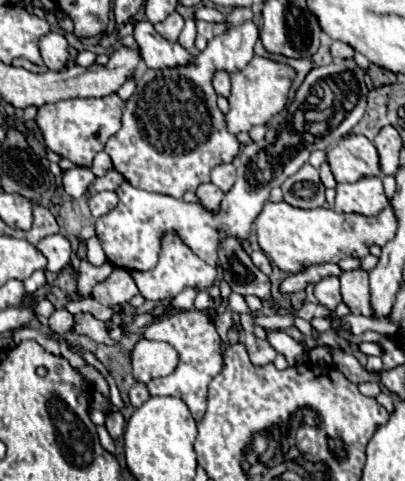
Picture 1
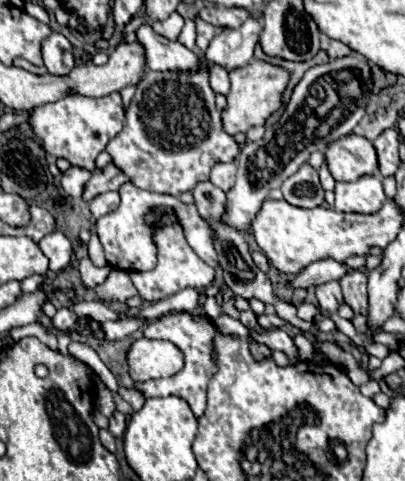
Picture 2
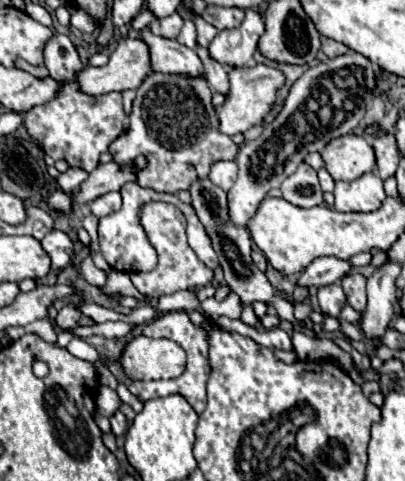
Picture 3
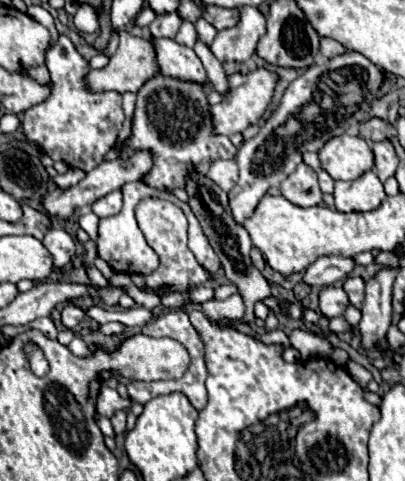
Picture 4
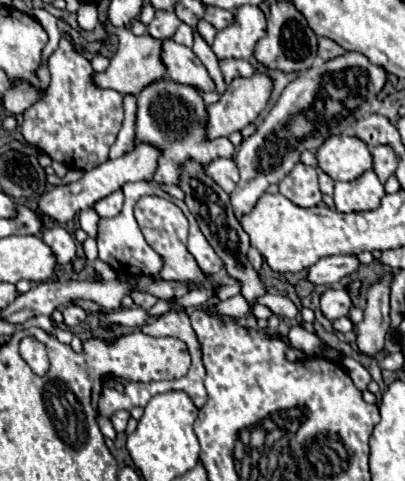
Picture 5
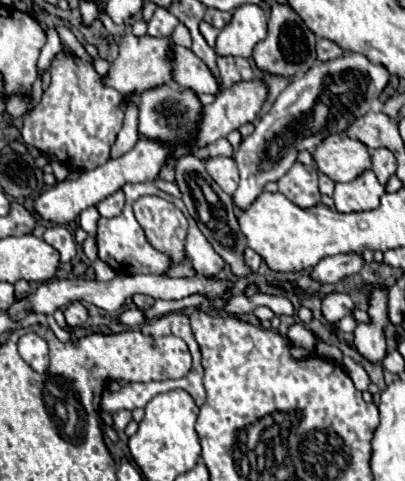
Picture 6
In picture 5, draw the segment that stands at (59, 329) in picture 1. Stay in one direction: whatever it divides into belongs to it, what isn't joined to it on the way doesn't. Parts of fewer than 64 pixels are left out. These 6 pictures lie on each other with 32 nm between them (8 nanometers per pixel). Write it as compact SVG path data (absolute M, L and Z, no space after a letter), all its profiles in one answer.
M68 304L68 306L62 310L62 316L64 316L64 324L66 324L68 328L74 328L74 326L82 324L82 322L86 320L88 314L86 314L80 306L76 306L76 304Z

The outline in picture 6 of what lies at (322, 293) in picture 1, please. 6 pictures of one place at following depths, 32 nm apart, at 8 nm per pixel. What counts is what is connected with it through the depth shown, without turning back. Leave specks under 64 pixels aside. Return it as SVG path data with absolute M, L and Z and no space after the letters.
M330 292L322 298L322 314L332 324L344 318L346 314L350 314L352 310L354 310L354 302L344 292Z

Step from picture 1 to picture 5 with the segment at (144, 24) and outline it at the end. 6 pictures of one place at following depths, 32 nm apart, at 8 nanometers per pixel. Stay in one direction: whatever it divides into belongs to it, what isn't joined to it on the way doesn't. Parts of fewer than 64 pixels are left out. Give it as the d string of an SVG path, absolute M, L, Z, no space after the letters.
M162 40L160 60L166 68L168 78L172 78L174 82L196 86L202 92L214 90L214 82L208 76L208 70L192 52L192 48L180 46L174 40Z

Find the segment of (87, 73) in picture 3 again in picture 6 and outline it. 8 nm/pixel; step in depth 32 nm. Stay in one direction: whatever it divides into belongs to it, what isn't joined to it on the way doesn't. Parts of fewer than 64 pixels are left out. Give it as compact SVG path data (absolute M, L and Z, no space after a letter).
M105 12L98 13L98 20L104 25L105 29L118 39L118 58L110 64L110 70L106 76L100 76L104 84L110 88L116 88L122 96L134 96L138 98L144 90L150 90L160 84L172 82L172 68L170 68L170 56L168 56L168 44L170 38L154 38L154 36L134 36L130 27L116 25Z

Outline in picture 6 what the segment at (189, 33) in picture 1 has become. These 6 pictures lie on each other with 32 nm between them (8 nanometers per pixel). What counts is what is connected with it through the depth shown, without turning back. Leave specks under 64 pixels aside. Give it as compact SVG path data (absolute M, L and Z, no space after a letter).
M180 23L175 29L174 34L172 34L171 39L174 43L182 45L186 48L191 48L192 39L188 29L184 24Z

